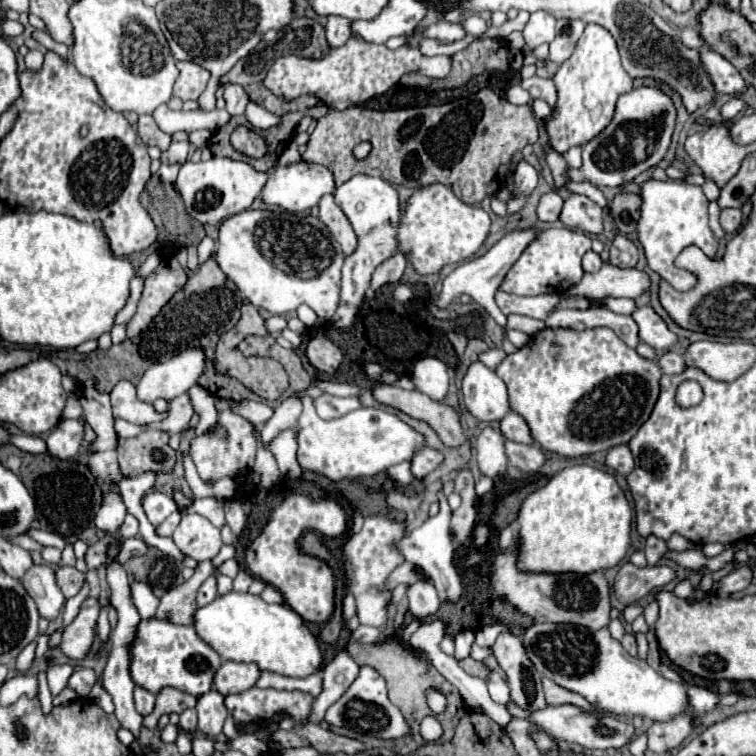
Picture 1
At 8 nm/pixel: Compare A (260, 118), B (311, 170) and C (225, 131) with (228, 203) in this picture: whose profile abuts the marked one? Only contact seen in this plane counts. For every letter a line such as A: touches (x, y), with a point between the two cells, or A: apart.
A: apart
B: touches (262, 186)
C: touches (220, 156)

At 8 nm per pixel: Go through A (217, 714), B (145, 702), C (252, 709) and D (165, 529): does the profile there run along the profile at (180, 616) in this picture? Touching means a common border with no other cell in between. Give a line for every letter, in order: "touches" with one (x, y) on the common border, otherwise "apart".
A: apart
B: apart
C: apart
D: apart

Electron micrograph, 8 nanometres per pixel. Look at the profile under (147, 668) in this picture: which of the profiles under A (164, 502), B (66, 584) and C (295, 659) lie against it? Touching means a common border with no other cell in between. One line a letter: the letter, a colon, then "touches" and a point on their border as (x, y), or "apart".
A: apart
B: apart
C: touches (207, 643)

